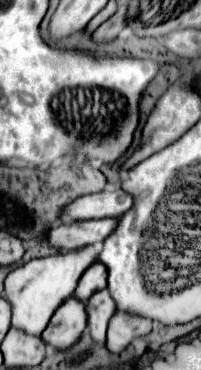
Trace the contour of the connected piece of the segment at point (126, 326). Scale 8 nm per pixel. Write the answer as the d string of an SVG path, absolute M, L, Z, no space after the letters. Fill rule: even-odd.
M117 310L113 314L113 318L109 320L107 348L117 354L117 352L125 350L133 338L145 336L149 332L151 332L151 320L149 318Z

